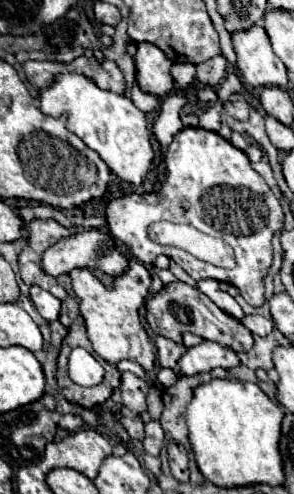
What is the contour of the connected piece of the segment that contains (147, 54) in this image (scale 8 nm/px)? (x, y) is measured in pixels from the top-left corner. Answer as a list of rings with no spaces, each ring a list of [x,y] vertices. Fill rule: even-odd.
[[[139,44],[135,58],[135,78],[143,92],[165,98],[173,90],[171,78],[173,62],[155,46],[155,44]]]

